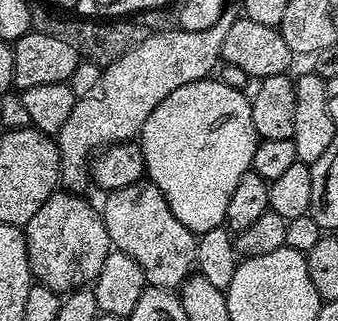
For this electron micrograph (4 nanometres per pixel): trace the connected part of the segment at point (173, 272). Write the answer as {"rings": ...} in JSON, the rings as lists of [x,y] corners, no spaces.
{"rings":[[[149,181],[134,183],[124,189],[109,192],[103,199],[100,214],[108,231],[111,246],[128,253],[144,273],[151,287],[181,288],[195,270],[194,254],[198,248],[195,232],[189,231],[168,209],[164,193]]]}

